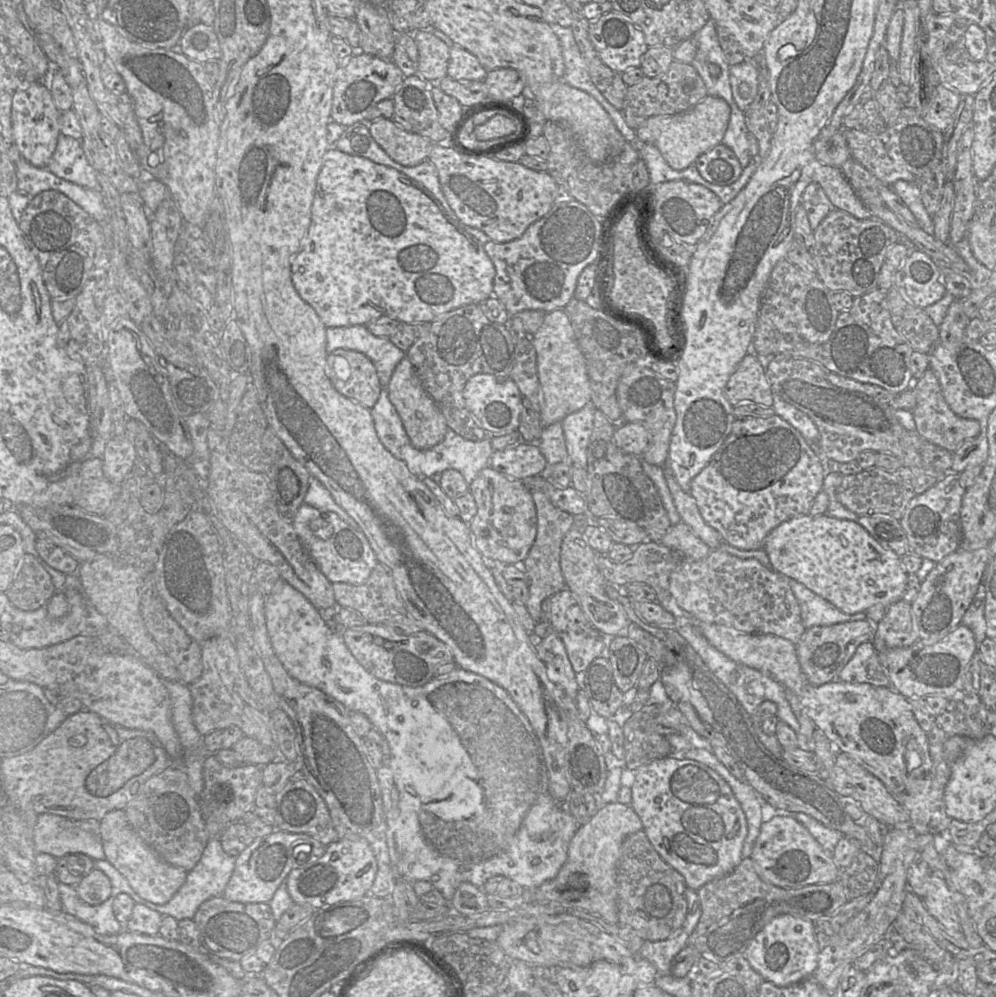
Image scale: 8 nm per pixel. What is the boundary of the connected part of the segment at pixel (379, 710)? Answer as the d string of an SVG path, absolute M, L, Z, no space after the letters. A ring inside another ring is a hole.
M282 579L266 597L264 610L270 642L288 673L299 682L318 688L333 697L348 710L366 715L373 728L387 739L391 756L382 767L377 769L377 778L387 823L387 844L402 878L410 882L424 880L432 883L450 903L462 882L470 882L478 888L483 888L489 878L502 875L512 879L526 890L534 889L558 874L567 860L569 843L582 825L569 813L566 804L560 804L551 797L548 791L547 766L540 741L528 718L506 690L489 679L460 667L447 675L437 676L419 687L404 686L378 679L354 658L341 635L328 627L320 617L318 609L302 593Z

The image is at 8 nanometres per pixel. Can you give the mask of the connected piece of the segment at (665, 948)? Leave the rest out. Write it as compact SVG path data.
M698 910L688 911L679 935L666 940L643 943L639 955L656 967L658 975L671 974L671 963L674 957L688 945L688 937L696 927L699 914Z

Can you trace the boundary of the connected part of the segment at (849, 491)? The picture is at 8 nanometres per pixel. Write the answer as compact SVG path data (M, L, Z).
M875 466L870 469L862 470L852 475L842 475L841 481L836 488L838 501L848 510L858 516L884 514L900 521L909 502L933 487L937 483L937 478L924 470L902 466L895 471L887 471Z

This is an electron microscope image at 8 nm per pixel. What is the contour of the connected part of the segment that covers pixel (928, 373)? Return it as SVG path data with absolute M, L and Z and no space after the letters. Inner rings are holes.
M928 368L912 386L914 386L916 396L916 405L912 410L916 431L927 441L953 453L966 439L980 434L980 423L978 421L961 418L951 410L942 394L939 381L931 368Z

